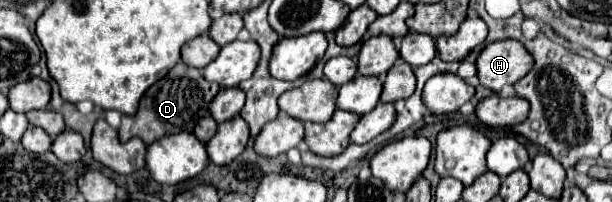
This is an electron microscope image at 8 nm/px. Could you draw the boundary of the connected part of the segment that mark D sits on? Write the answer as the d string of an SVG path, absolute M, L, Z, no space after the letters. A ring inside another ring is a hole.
M179 62L165 78L155 82L143 94L137 114L123 116L121 128L119 128L119 138L121 138L121 142L127 142L137 136L149 146L167 134L193 132L197 122L209 114L209 106L211 106L213 98L217 96L217 92L219 92L219 84L207 82L199 70Z

